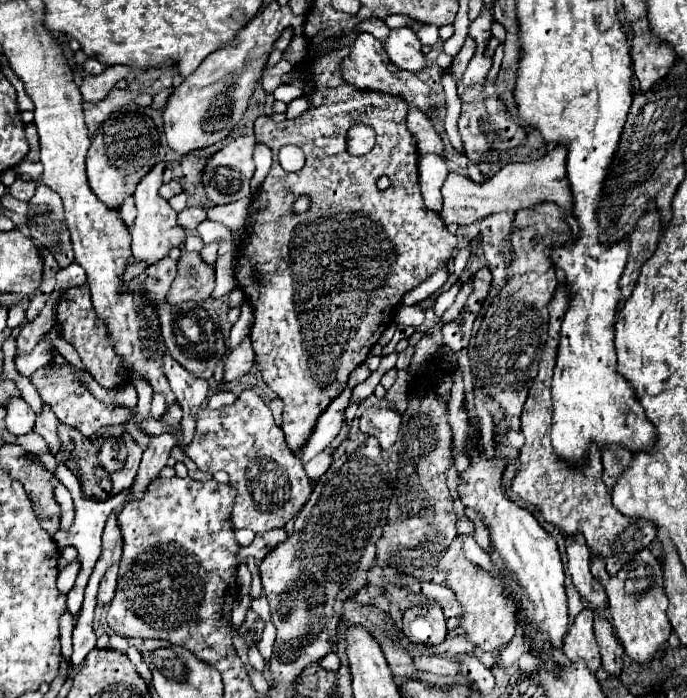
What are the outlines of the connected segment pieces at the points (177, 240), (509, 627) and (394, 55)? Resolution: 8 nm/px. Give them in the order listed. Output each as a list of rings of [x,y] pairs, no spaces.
[[[157,163],[155,169],[151,169],[149,175],[145,175],[145,179],[141,181],[141,185],[137,185],[135,189],[135,205],[137,205],[137,219],[135,219],[135,227],[131,229],[131,253],[135,263],[145,261],[147,267],[161,261],[163,257],[169,255],[171,249],[181,247],[185,243],[185,229],[177,225],[177,213],[171,209],[171,205],[159,197],[159,187],[161,187],[161,175],[163,175],[163,163]]]
[[[461,537],[453,539],[447,553],[439,561],[437,570],[449,569],[447,575],[447,587],[455,591],[457,601],[463,607],[463,619],[461,619],[461,631],[467,635],[467,639],[483,651],[493,651],[505,643],[509,643],[517,629],[517,601],[509,595],[505,595],[505,585],[501,579],[495,579],[491,573],[481,569],[479,565],[471,563],[463,557],[463,541]]]
[[[409,27],[391,29],[389,37],[383,45],[385,45],[393,65],[403,71],[421,73],[429,65],[423,51],[421,51],[421,41],[417,39],[417,35]]]

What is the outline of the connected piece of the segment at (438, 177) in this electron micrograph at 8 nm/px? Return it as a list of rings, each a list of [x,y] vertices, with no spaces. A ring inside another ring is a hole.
[[[423,155],[419,161],[419,185],[421,185],[425,205],[437,213],[441,213],[443,209],[441,187],[449,173],[451,169],[439,155]]]

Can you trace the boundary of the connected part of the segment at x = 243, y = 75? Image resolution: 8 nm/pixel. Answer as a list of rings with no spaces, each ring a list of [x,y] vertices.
[[[277,1],[263,9],[237,37],[235,45],[227,45],[211,53],[193,75],[189,75],[167,99],[163,109],[163,131],[169,147],[185,157],[197,149],[205,149],[225,137],[241,123],[249,99],[257,89],[257,81],[265,69],[265,63],[273,51],[273,43],[279,39],[285,27],[291,27],[295,15]]]

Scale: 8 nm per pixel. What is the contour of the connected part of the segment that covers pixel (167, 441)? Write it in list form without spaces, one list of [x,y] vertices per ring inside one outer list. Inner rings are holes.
[[[165,433],[161,437],[151,437],[151,445],[147,447],[147,451],[143,453],[143,461],[141,467],[137,471],[135,483],[131,487],[131,499],[141,499],[147,491],[147,487],[151,485],[151,481],[155,481],[161,473],[163,467],[167,467],[167,459],[171,449],[177,445],[175,435]]]

